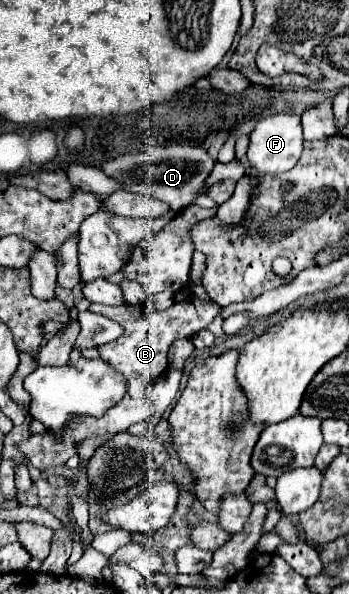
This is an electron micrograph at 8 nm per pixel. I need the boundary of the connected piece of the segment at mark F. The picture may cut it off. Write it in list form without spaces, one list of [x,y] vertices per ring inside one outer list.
[[[273,114],[267,118],[261,118],[251,132],[249,138],[249,150],[247,158],[253,170],[259,174],[281,174],[291,170],[303,150],[303,134],[301,134],[301,118],[295,114]]]

